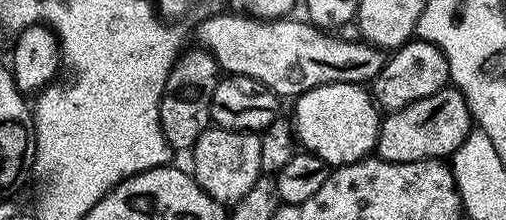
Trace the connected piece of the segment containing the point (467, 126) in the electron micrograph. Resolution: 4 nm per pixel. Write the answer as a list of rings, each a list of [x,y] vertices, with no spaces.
[[[448,87],[401,107],[396,113],[387,113],[379,126],[378,160],[389,163],[413,163],[428,159],[447,159],[465,143],[473,131],[471,112],[460,89]]]

